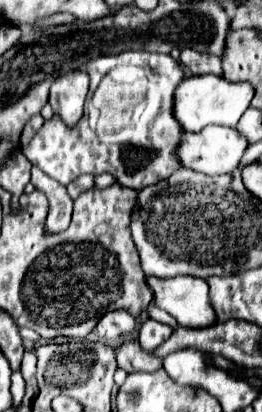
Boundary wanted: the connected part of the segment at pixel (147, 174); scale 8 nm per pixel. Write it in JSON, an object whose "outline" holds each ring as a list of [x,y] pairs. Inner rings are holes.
{"outline":[[[129,50],[129,52],[115,54],[115,56],[113,56],[113,54],[103,54],[103,56],[99,56],[99,58],[89,60],[89,62],[87,62],[87,72],[89,72],[89,76],[91,76],[91,86],[89,86],[89,96],[87,96],[87,102],[85,102],[83,118],[81,118],[73,128],[67,128],[65,122],[63,122],[57,114],[55,114],[51,120],[47,120],[47,122],[39,128],[39,132],[35,134],[35,138],[31,140],[31,144],[23,148],[23,154],[29,158],[29,162],[31,162],[33,166],[37,164],[37,168],[41,168],[47,176],[51,176],[53,180],[57,180],[57,182],[61,182],[61,184],[65,184],[65,186],[67,186],[69,182],[73,182],[75,178],[79,178],[81,174],[111,174],[121,186],[129,186],[129,188],[135,188],[135,190],[141,190],[141,188],[151,186],[151,184],[157,184],[159,180],[165,180],[165,178],[169,178],[175,170],[179,170],[181,164],[179,164],[179,158],[175,156],[175,150],[177,150],[177,144],[179,144],[179,136],[181,136],[185,130],[181,128],[181,124],[177,122],[177,118],[175,118],[175,114],[173,114],[173,94],[175,94],[175,88],[185,80],[185,72],[183,72],[181,64],[179,64],[177,60],[173,60],[171,56],[167,56],[167,54],[159,54],[159,52],[133,52],[133,50]]]}

